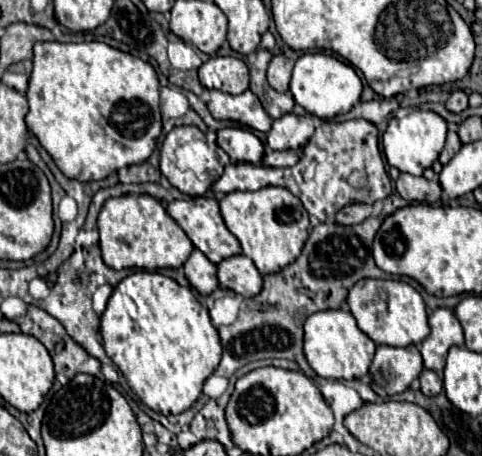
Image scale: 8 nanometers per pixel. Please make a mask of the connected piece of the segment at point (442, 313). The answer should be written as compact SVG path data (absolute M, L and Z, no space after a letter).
M435 309L429 313L431 333L419 345L425 369L443 373L447 351L451 345L463 345L463 329L451 309Z

